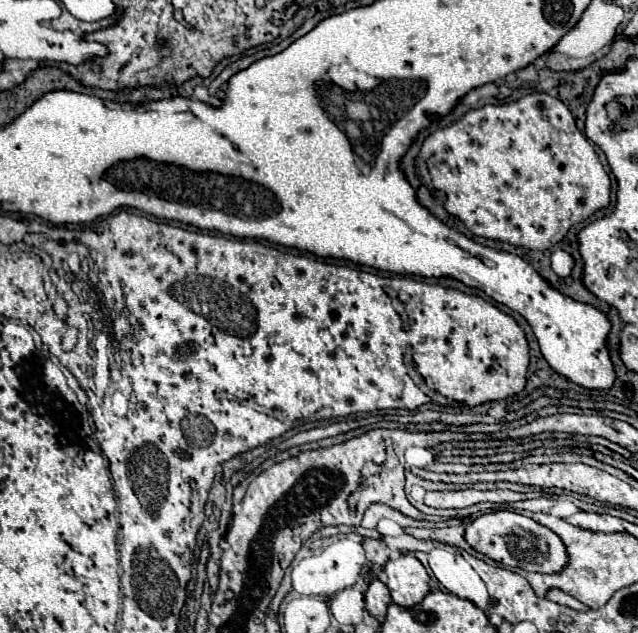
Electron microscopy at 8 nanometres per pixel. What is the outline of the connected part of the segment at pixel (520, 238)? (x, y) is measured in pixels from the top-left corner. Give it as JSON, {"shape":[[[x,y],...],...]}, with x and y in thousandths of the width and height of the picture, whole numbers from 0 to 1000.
{"shape":[[[842,145],[842,148],[829,148],[810,161],[795,161],[795,164],[779,164],[779,167],[757,167],[757,171],[748,171],[748,174],[735,174],[723,190],[716,190],[713,196],[701,199],[697,205],[682,205],[666,224],[663,224],[663,234],[657,240],[657,250],[654,250],[654,272],[660,275],[660,259],[669,259],[669,269],[672,269],[672,281],[679,288],[679,297],[685,303],[694,303],[697,306],[697,332],[710,341],[716,341],[719,348],[729,351],[729,357],[748,370],[748,373],[757,376],[773,376],[773,379],[782,379],[788,382],[798,382],[798,385],[807,385],[807,389],[820,389],[820,392],[829,392],[829,395],[857,395],[864,392],[867,385],[879,382],[886,376],[886,370],[892,367],[895,357],[914,351],[917,344],[929,341],[933,335],[939,332],[948,332],[955,329],[958,322],[958,284],[948,272],[948,265],[942,262],[939,250],[936,250],[936,240],[933,234],[923,227],[923,221],[904,205],[904,196],[901,196],[901,186],[898,180],[892,177],[892,171],[854,148],[854,145]]]}

